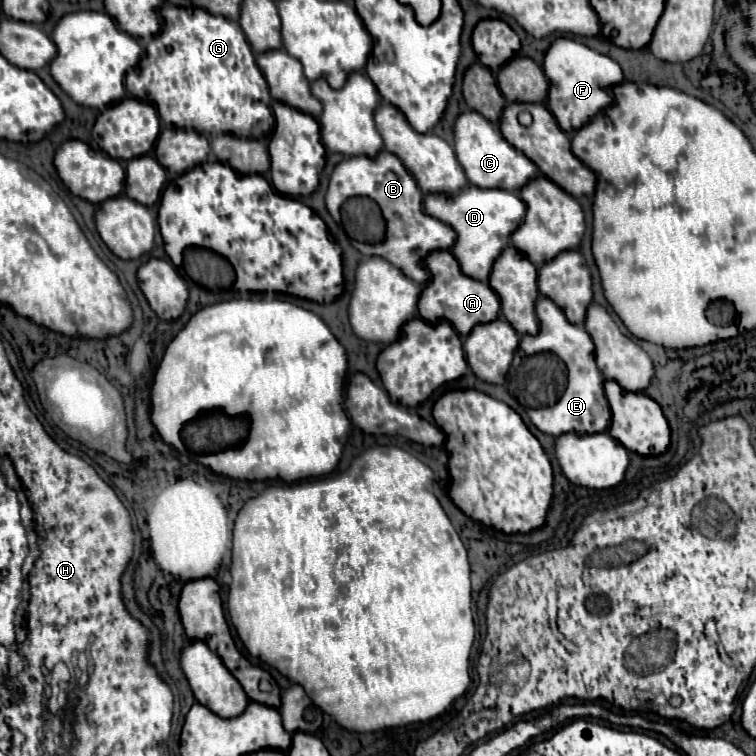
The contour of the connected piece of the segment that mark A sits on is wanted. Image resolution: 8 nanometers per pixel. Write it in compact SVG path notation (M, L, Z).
M448 250L430 252L430 256L426 256L422 260L422 266L430 274L430 280L418 298L418 314L424 320L428 320L428 322L446 320L454 326L454 330L462 338L466 338L476 324L486 324L490 320L496 320L496 316L500 312L500 300L498 300L496 292L486 282L474 280L474 278L462 274L456 258Z

